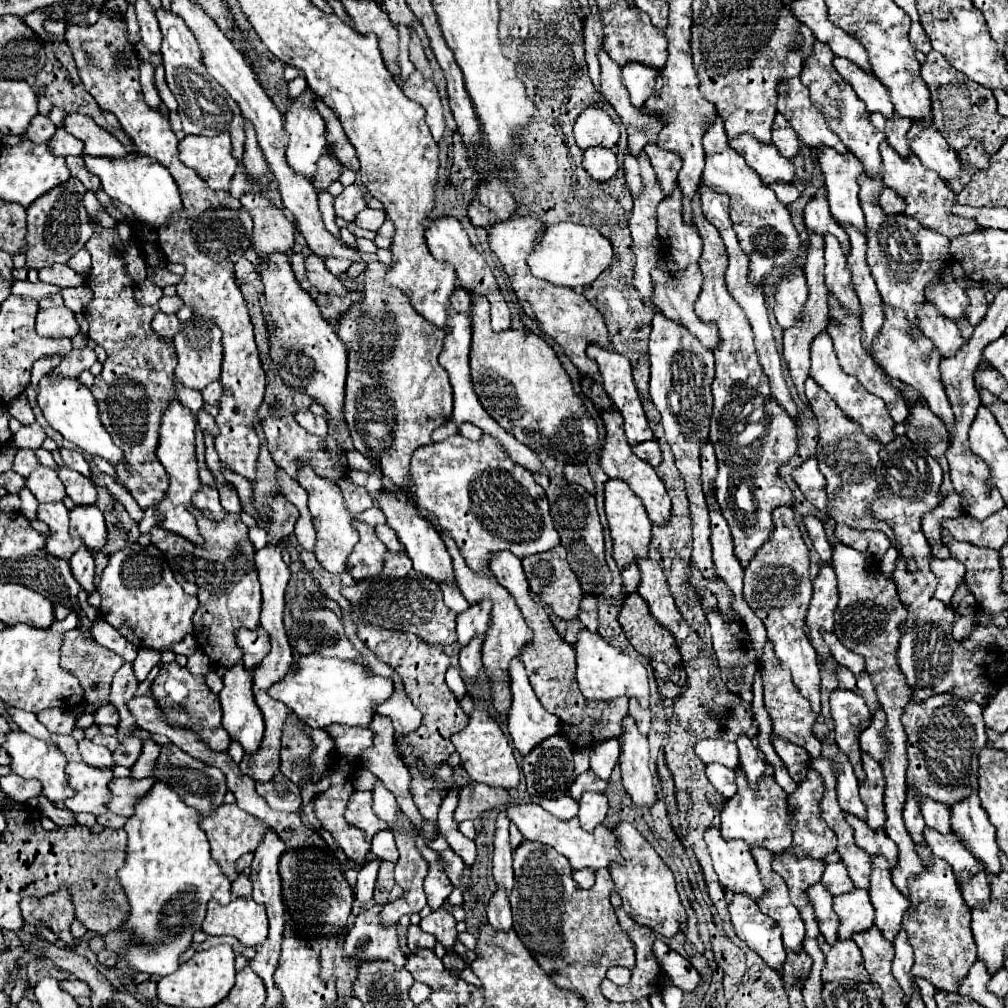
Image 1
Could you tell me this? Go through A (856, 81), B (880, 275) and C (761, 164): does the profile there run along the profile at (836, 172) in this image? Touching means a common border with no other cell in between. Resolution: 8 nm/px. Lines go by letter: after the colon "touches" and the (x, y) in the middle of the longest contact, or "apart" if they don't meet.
A: apart
B: touches (860, 204)
C: apart

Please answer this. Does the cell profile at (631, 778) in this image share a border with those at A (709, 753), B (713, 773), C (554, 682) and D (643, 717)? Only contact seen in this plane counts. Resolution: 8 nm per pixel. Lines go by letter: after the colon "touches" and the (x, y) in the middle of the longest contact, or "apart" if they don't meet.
A: apart
B: apart
C: touches (621, 726)
D: touches (636, 725)

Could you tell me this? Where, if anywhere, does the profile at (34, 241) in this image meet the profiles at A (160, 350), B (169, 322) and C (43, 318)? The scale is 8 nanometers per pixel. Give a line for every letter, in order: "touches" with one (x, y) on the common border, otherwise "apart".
A: touches (91, 233)
B: apart
C: apart

